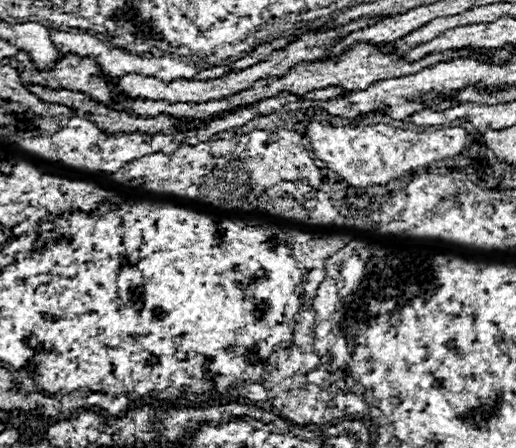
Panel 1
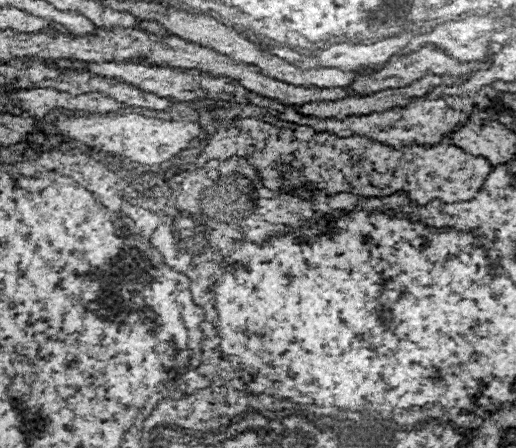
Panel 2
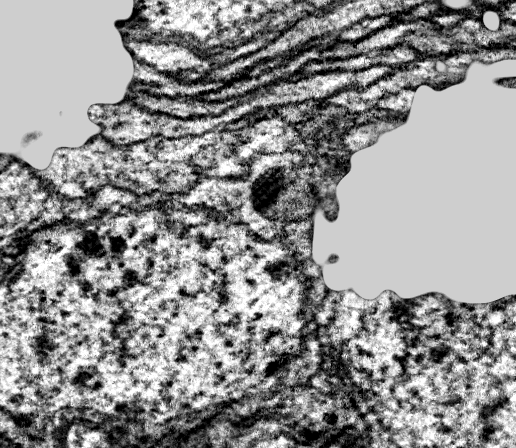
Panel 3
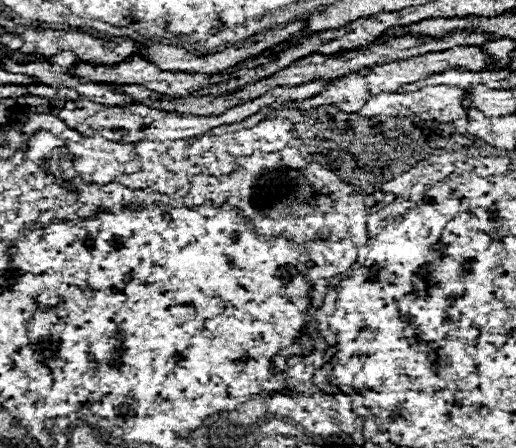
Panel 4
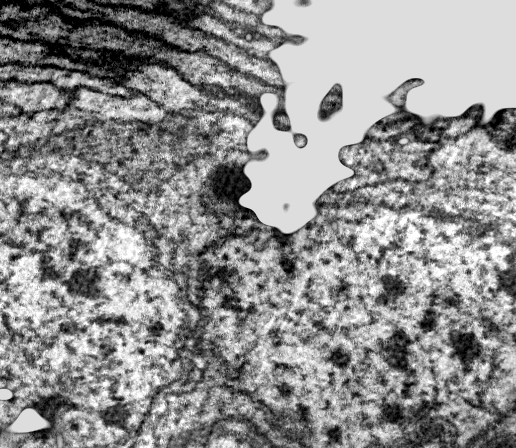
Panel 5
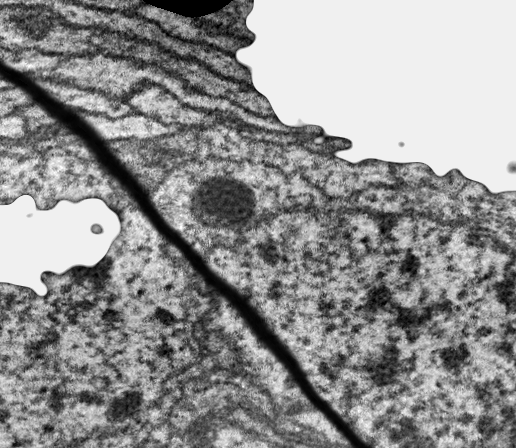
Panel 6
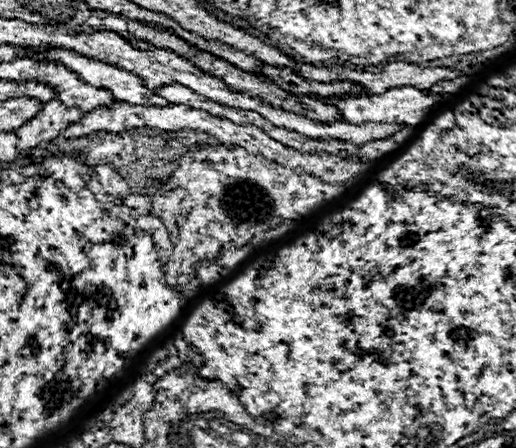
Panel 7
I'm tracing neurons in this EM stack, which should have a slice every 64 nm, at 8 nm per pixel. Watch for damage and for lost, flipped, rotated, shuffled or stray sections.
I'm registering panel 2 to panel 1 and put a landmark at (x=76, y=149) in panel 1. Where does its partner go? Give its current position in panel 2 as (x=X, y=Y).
(x=434, y=127)

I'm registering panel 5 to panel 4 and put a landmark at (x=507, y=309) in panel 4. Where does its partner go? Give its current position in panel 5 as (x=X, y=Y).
(x=8, y=309)

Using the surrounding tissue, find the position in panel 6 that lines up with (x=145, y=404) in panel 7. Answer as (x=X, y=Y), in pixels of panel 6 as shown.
(x=176, y=400)

